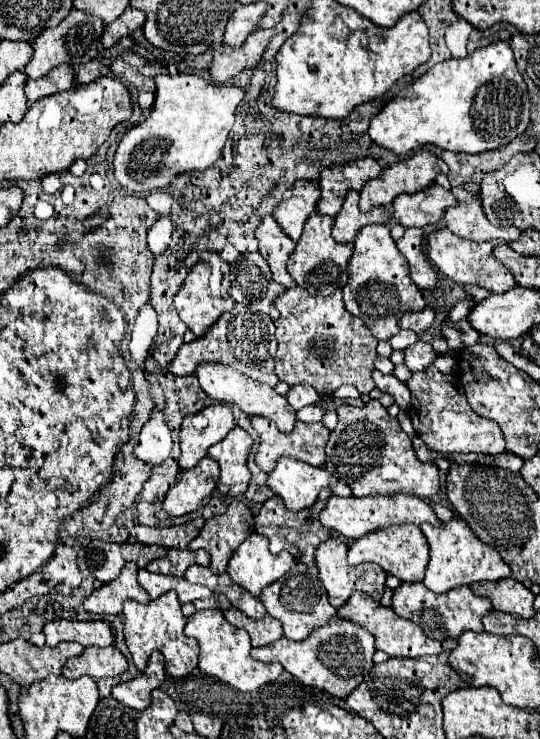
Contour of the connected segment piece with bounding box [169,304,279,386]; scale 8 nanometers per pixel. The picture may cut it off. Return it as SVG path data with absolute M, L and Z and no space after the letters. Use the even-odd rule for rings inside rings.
M237 304L235 310L225 312L203 338L183 344L175 360L169 364L169 372L175 376L189 376L195 374L199 364L217 362L235 368L237 372L241 372L251 380L277 386L279 378L275 374L275 350L277 350L277 340L275 340L275 324L271 316L261 312L251 312L249 308Z

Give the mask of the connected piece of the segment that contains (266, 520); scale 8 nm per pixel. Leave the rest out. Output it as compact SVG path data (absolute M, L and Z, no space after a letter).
M323 490L319 494L319 500L315 506L307 508L307 510L299 510L299 512L291 512L285 508L281 496L273 496L269 500L263 502L261 510L255 516L255 530L263 536L269 538L271 542L271 552L279 554L283 550L287 550L289 554L293 554L293 558L305 566L315 566L315 550L321 542L325 542L331 536L331 528L325 528L319 522L319 514L327 504L327 498L331 496L331 490Z

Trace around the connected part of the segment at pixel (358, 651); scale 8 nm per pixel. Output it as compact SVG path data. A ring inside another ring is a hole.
M333 616L329 624L309 634L307 640L291 642L289 638L281 638L273 644L251 650L251 656L255 660L279 662L301 684L325 690L335 698L347 698L349 692L353 692L361 684L363 676L373 668L373 660L371 660L373 654L375 654L375 646L371 632L367 632L359 624L341 620L339 616ZM329 646L333 650L329 650ZM335 648L339 648L339 652L335 652Z

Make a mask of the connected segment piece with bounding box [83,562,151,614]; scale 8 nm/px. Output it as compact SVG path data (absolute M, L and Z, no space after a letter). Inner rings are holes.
M129 562L121 570L121 576L117 580L99 586L89 598L83 600L85 612L91 614L121 614L125 600L137 600L141 604L147 604L151 598L149 594L137 584L137 564Z

